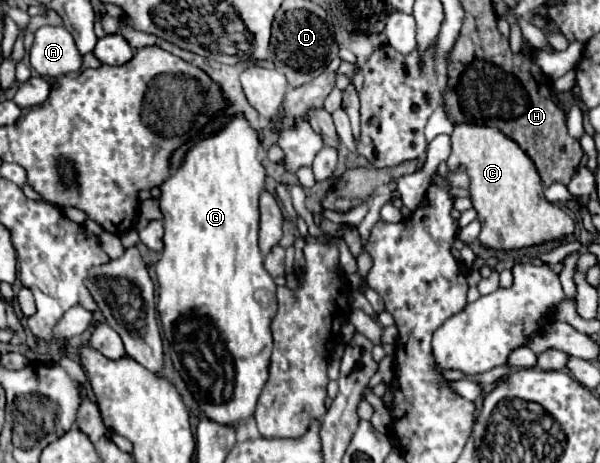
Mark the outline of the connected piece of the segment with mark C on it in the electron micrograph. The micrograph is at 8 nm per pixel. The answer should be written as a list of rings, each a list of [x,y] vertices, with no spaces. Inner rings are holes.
[[[459,123],[451,133],[451,141],[453,151],[447,165],[449,171],[457,171],[459,165],[467,167],[471,179],[471,201],[481,221],[479,241],[483,245],[491,249],[521,249],[573,233],[573,219],[559,205],[545,199],[543,183],[531,157],[513,139],[507,139],[503,131]]]

